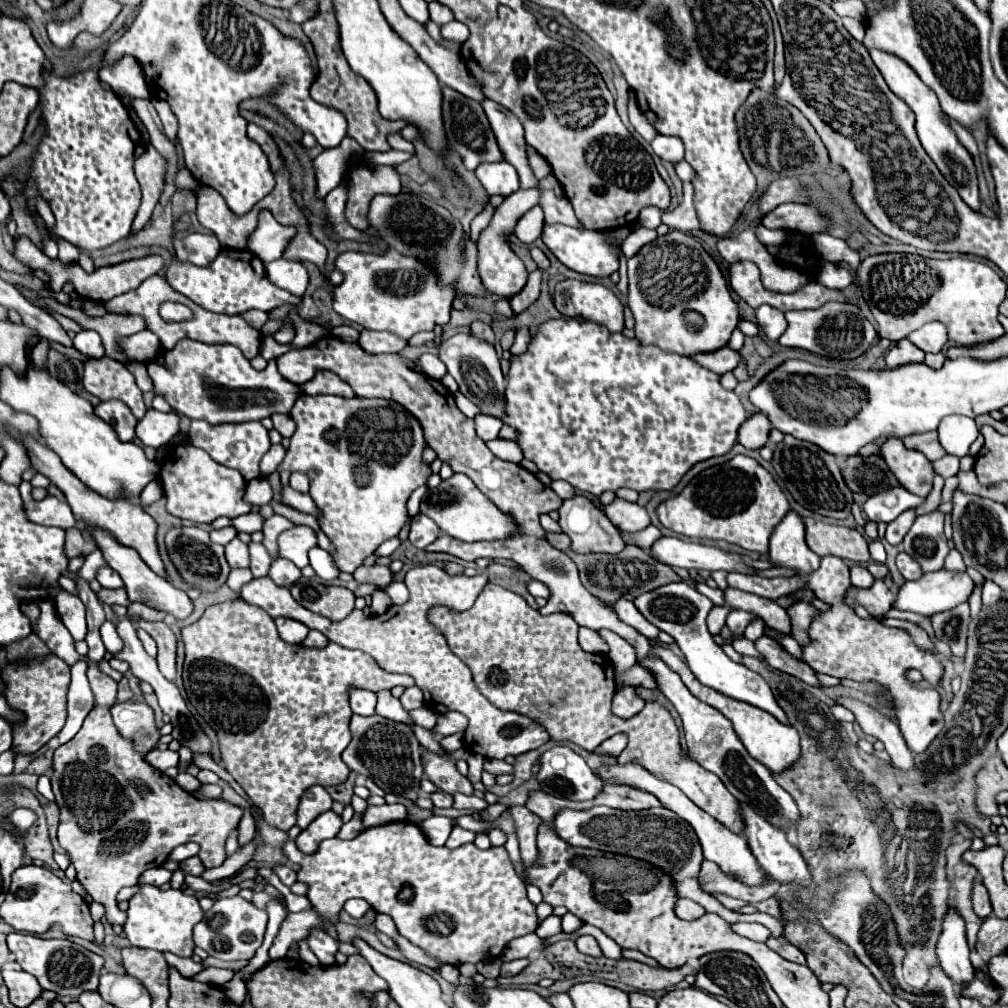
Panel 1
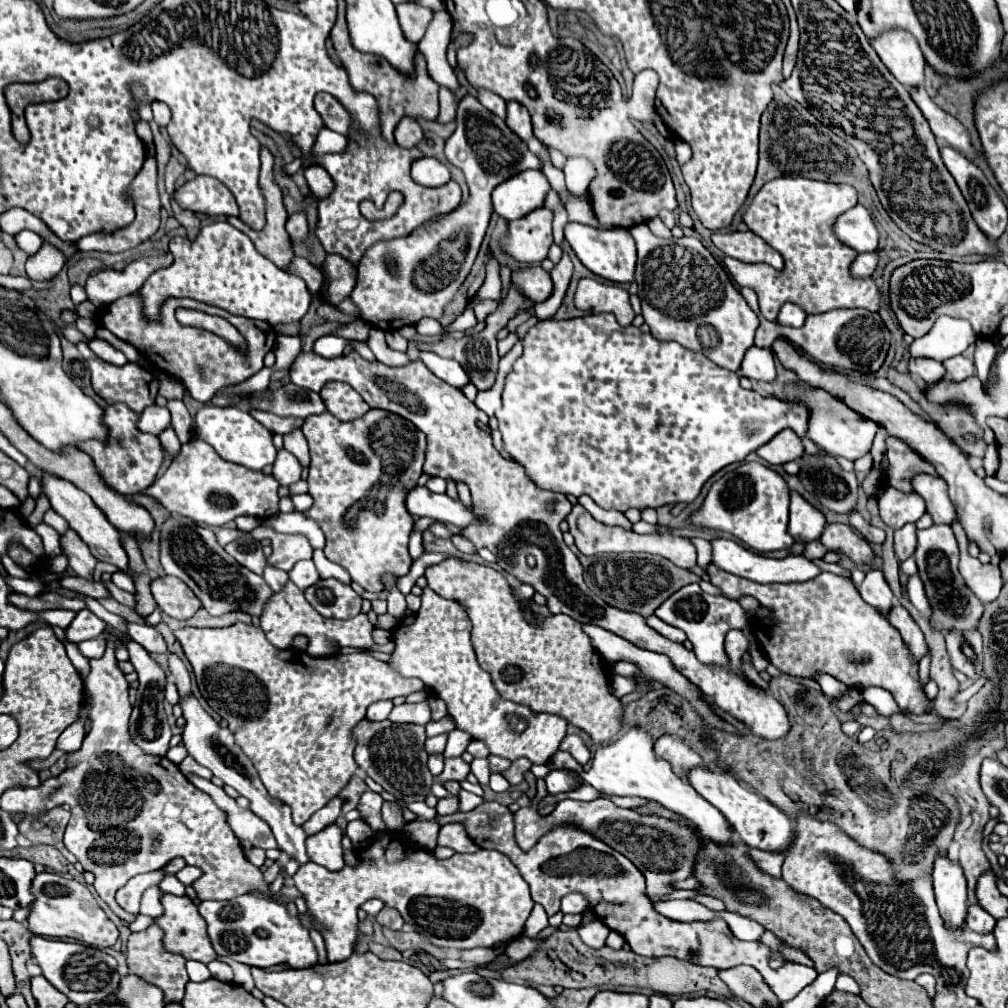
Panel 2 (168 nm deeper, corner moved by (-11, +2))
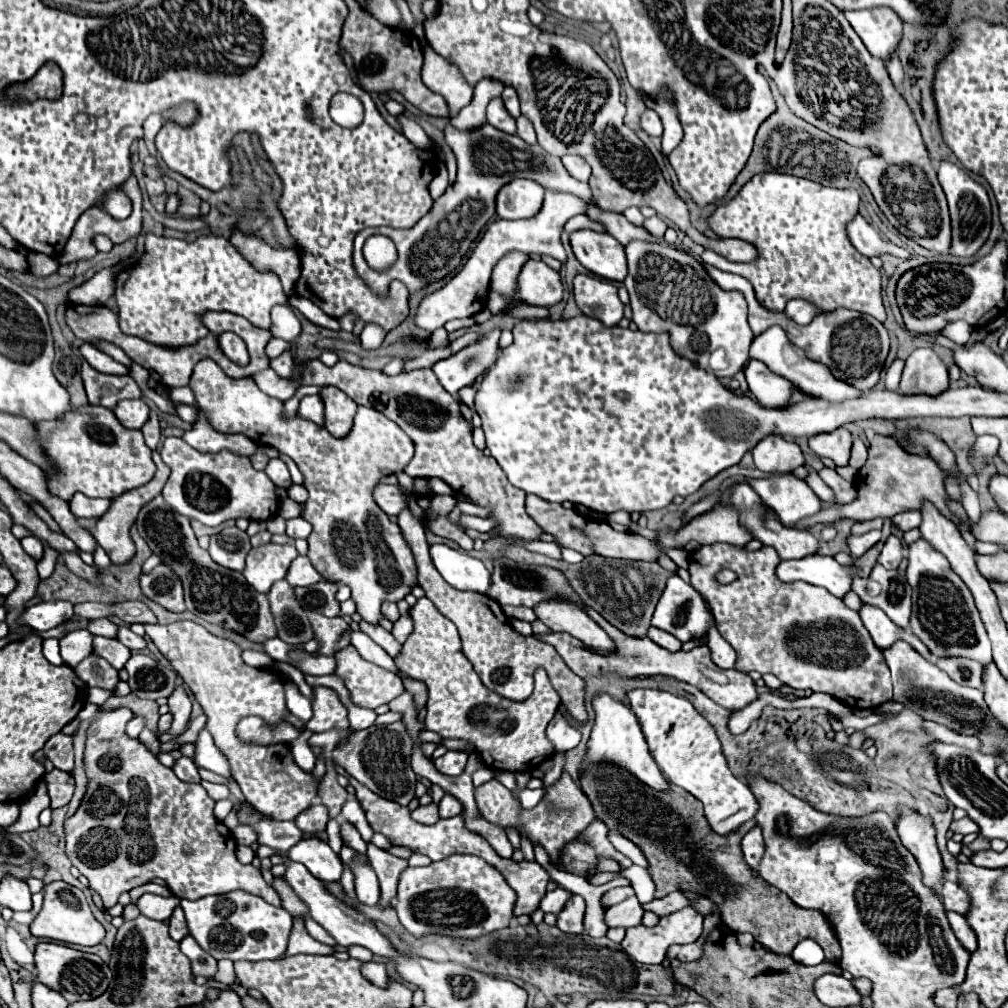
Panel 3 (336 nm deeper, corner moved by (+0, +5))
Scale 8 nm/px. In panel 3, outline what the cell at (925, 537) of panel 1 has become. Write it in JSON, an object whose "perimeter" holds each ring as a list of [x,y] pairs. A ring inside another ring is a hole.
{"perimeter":[[[923,538],[909,546],[907,582],[913,588],[913,612],[911,630],[929,648],[935,658],[969,658],[983,666],[991,662],[991,642],[979,622],[979,612],[963,580],[947,566],[947,558],[937,550],[931,550]]]}

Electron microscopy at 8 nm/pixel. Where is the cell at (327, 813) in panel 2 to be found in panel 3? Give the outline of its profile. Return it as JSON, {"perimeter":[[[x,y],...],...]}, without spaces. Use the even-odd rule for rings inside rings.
{"perimeter":[[[313,804],[313,806],[309,806],[305,812],[301,812],[295,818],[295,824],[305,834],[317,834],[317,832],[323,832],[325,830],[327,820],[329,820],[327,808],[323,804]]]}

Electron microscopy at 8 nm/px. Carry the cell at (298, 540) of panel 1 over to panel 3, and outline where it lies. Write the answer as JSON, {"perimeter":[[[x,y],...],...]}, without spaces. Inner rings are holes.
{"perimeter":[[[263,544],[259,548],[251,548],[247,554],[247,564],[243,570],[245,580],[261,594],[267,594],[273,582],[283,580],[291,562],[297,558],[297,550],[293,544]]]}

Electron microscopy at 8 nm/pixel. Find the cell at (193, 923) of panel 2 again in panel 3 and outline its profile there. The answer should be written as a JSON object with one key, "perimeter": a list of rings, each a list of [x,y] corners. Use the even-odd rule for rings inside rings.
{"perimeter":[[[187,936],[187,938],[181,940],[181,950],[191,960],[193,974],[203,976],[207,980],[215,978],[215,974],[217,974],[217,960],[211,958],[211,954],[207,954],[205,950],[201,950],[191,936]]]}

